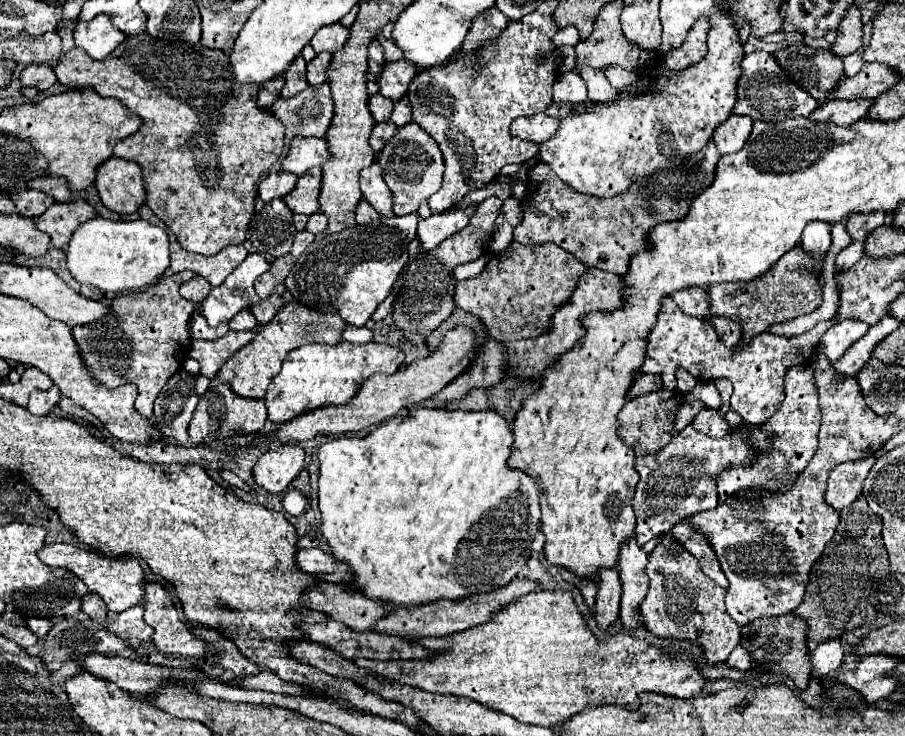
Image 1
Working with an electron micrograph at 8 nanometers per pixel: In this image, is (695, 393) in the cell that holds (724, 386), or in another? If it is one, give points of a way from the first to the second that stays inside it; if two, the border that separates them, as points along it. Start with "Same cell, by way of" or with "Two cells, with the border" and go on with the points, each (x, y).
Two cells, with the border (713, 381), (716, 386), (716, 389), (718, 390), (722, 398), (722, 405), (717, 410)

